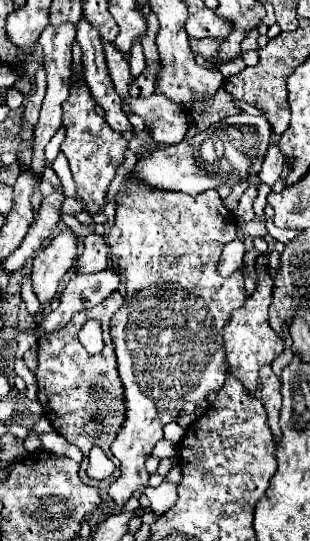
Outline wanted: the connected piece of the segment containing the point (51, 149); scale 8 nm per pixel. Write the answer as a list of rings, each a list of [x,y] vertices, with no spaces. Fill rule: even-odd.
[[[62,126],[62,128],[56,132],[56,136],[52,136],[52,140],[46,144],[46,164],[48,164],[48,166],[54,162],[58,150],[60,150],[62,140],[64,140],[64,126]]]

